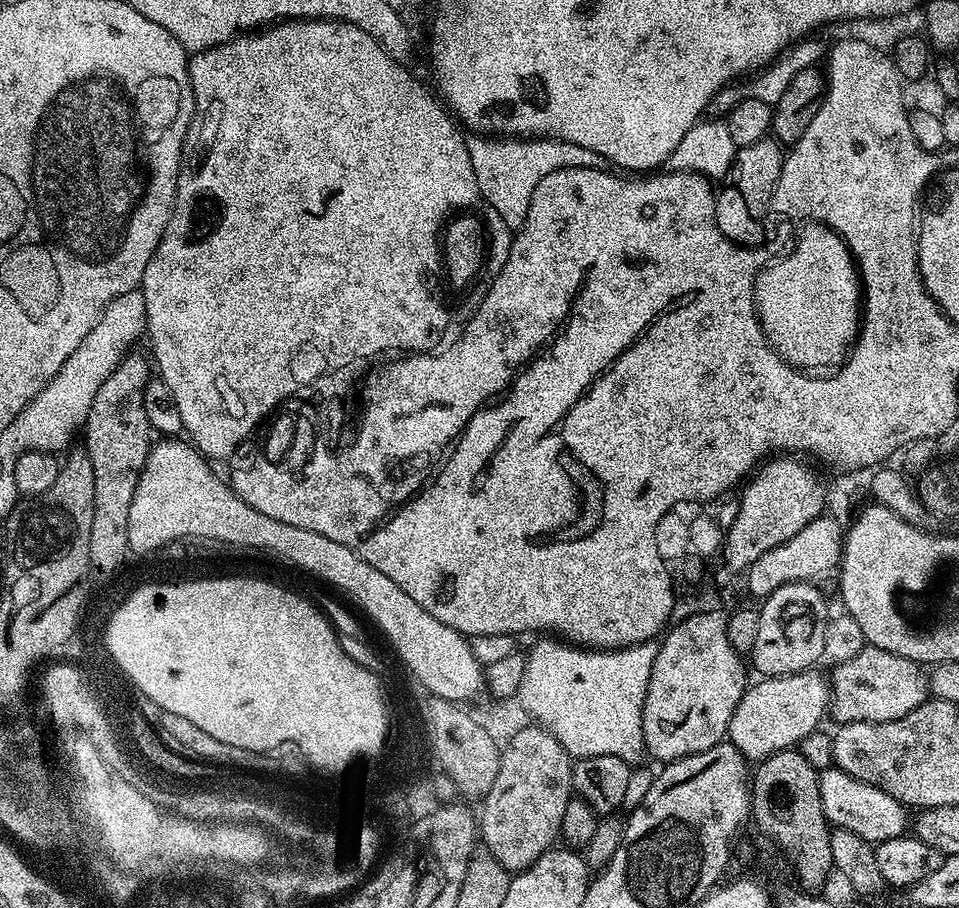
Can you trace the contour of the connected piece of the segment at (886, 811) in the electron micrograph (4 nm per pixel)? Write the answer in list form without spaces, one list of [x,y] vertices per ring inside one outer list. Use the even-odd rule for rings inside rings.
[[[833,766],[820,772],[820,793],[822,810],[829,825],[832,828],[854,830],[854,834],[867,844],[875,846],[909,831],[910,812],[898,802],[898,798],[886,794],[886,790],[878,790],[878,786],[870,786],[870,782],[850,778],[850,774],[846,774],[841,768]]]

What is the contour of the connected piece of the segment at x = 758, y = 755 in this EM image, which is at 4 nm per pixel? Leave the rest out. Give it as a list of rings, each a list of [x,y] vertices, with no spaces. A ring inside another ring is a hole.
[[[816,670],[806,672],[795,672],[789,676],[770,676],[757,679],[751,686],[745,688],[744,697],[740,700],[734,710],[734,718],[730,720],[727,739],[734,747],[744,755],[750,762],[765,760],[767,756],[772,756],[776,752],[781,752],[787,748],[796,748],[806,734],[817,731],[820,724],[830,712],[833,689],[830,687],[830,680],[824,676],[819,676]]]

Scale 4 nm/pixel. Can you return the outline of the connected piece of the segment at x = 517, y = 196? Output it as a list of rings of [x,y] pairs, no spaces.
[[[472,134],[467,137],[467,142],[470,166],[474,166],[480,200],[494,206],[502,222],[506,222],[506,226],[513,230],[524,227],[534,186],[538,186],[546,174],[567,168],[599,168],[602,164],[594,150],[586,150],[586,146],[578,146],[574,142],[543,138],[501,138],[495,134]]]

